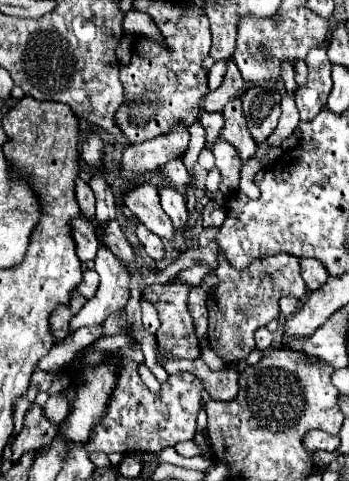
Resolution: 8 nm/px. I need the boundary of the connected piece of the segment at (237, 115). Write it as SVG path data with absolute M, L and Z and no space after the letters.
M231 99L225 109L223 109L223 119L225 127L221 131L221 141L229 141L241 155L241 161L245 163L247 159L253 157L257 145L253 143L253 137L249 135L247 129L247 119L241 107L241 99Z

